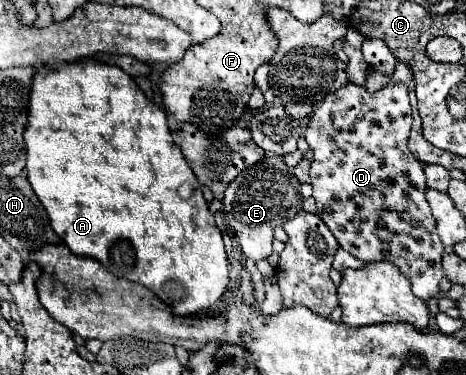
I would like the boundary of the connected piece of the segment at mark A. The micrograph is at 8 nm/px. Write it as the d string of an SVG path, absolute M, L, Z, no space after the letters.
M52 61L46 67L38 67L36 77L32 81L32 93L30 93L30 111L28 111L28 127L24 131L26 151L28 151L28 181L44 205L50 225L56 231L56 235L72 249L76 255L86 255L98 259L112 275L124 277L128 281L138 281L144 287L152 289L166 305L172 307L176 315L194 315L202 309L212 307L222 293L226 291L229 283L230 264L226 259L222 233L214 223L214 215L208 209L208 203L202 197L200 183L192 169L188 167L186 159L180 153L180 147L172 141L170 127L166 121L166 113L144 97L144 93L138 89L138 85L132 81L130 75L126 75L122 69L114 65L104 65L98 61L82 61L82 63L62 63Z

